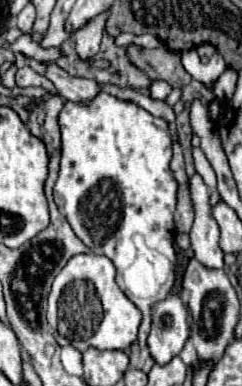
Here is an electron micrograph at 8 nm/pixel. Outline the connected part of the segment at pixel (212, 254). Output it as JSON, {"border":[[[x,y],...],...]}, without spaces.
{"border":[[[197,172],[189,178],[189,192],[195,210],[195,222],[189,232],[195,258],[207,268],[223,268],[223,252],[219,248],[219,228],[211,216],[209,188],[205,186],[203,178]]]}

